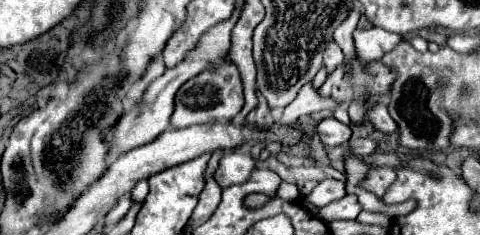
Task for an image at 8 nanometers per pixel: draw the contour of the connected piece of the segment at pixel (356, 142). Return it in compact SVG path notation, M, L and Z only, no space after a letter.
M352 138L348 142L348 150L356 156L370 156L376 150L376 142L370 138Z

